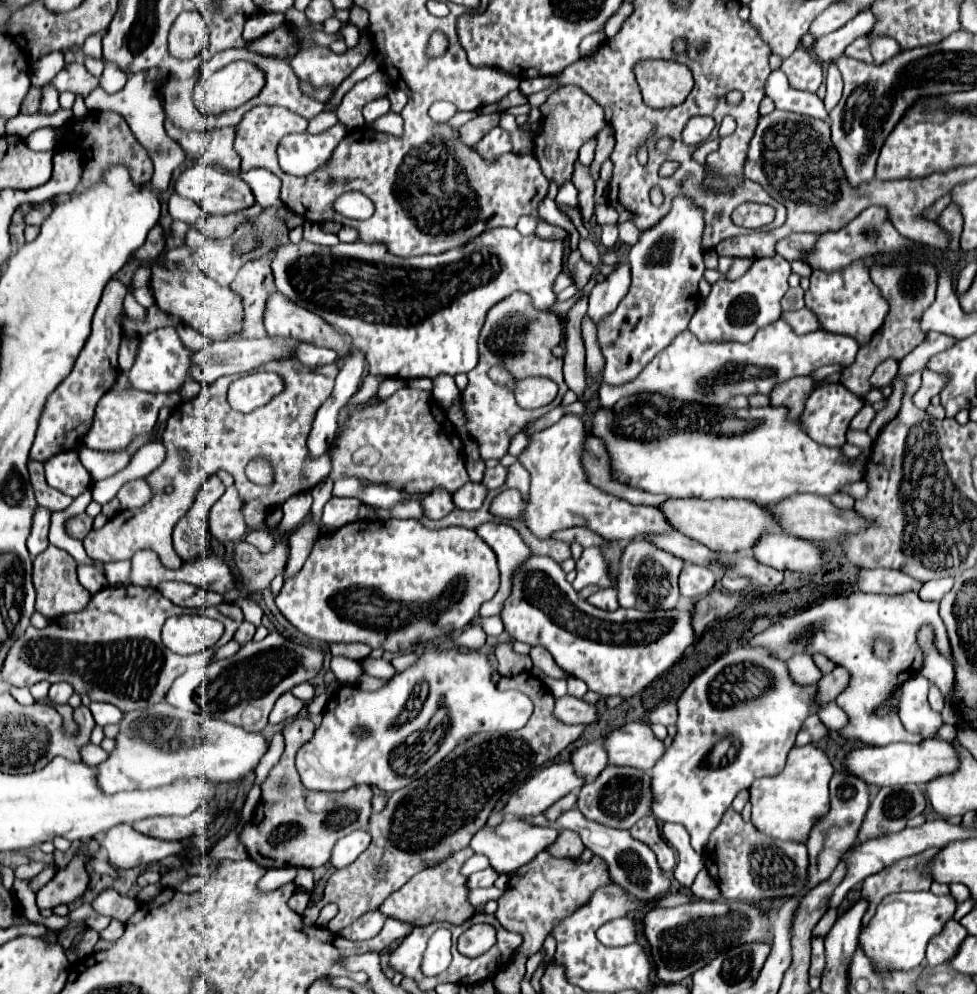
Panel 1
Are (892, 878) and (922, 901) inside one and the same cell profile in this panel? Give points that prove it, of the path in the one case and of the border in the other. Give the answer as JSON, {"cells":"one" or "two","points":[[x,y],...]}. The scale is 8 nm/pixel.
{"cells":"two","points":[[861,928],[866,928],[866,926],[868,926],[868,922],[876,913],[876,908],[880,905],[880,902],[888,894],[909,891],[930,891]]}

